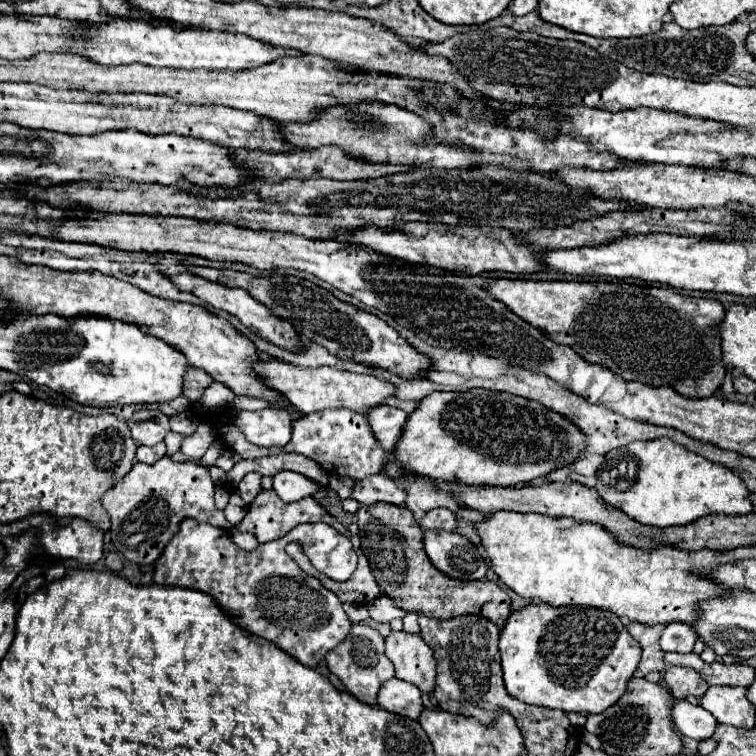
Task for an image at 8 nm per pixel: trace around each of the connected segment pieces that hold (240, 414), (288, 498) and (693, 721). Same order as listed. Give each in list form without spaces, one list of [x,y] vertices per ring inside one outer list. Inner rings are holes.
[[[266,407],[262,411],[232,411],[244,437],[258,447],[284,447],[292,437],[292,419],[284,409]]]
[[[280,471],[274,477],[274,491],[286,503],[294,503],[304,497],[310,497],[318,489],[320,487],[316,483],[312,483],[310,479],[306,479],[304,475],[298,475],[294,471]]]
[[[676,701],[672,707],[672,723],[676,729],[692,739],[708,739],[714,735],[716,719],[700,705],[692,705],[688,701]]]

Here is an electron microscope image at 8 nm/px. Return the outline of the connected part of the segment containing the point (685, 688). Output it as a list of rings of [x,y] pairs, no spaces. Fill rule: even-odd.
[[[676,665],[668,667],[664,671],[664,681],[674,699],[686,699],[688,695],[700,699],[708,689],[708,683],[704,683],[700,675],[688,667],[676,667]]]

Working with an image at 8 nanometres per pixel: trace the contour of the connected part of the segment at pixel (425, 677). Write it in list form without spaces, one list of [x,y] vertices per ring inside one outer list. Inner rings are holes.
[[[392,631],[386,637],[386,655],[394,665],[396,677],[402,681],[408,681],[412,685],[416,685],[422,693],[432,693],[434,685],[436,685],[436,659],[432,655],[432,649],[424,643],[424,639],[420,635],[412,635],[406,631]]]

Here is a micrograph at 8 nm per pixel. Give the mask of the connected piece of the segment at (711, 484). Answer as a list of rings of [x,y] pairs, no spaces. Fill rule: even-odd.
[[[668,437],[634,441],[606,453],[596,471],[596,491],[608,505],[652,527],[688,525],[712,513],[746,515],[752,511],[746,483],[724,465],[700,457]]]

